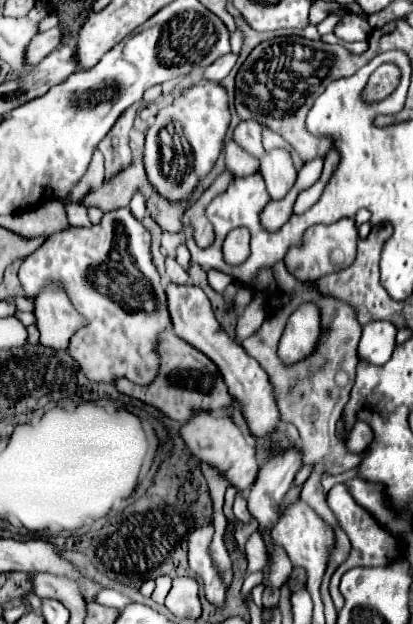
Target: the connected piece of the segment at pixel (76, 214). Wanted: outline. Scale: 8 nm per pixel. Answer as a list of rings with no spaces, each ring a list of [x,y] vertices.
[[[65,200],[65,204],[67,204],[69,224],[73,224],[73,226],[89,226],[91,224],[89,218],[87,218],[87,208],[83,208],[75,202],[67,202],[67,200]]]

